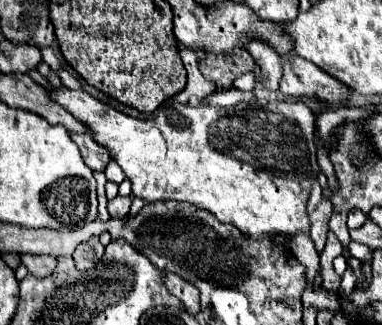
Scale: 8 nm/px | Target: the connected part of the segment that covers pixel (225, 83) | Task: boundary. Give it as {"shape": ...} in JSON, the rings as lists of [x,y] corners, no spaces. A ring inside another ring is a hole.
{"shape":[[[234,47],[230,55],[212,55],[208,51],[206,57],[200,59],[198,67],[202,75],[212,81],[218,89],[230,89],[236,77],[254,69],[254,59],[246,49]]]}

